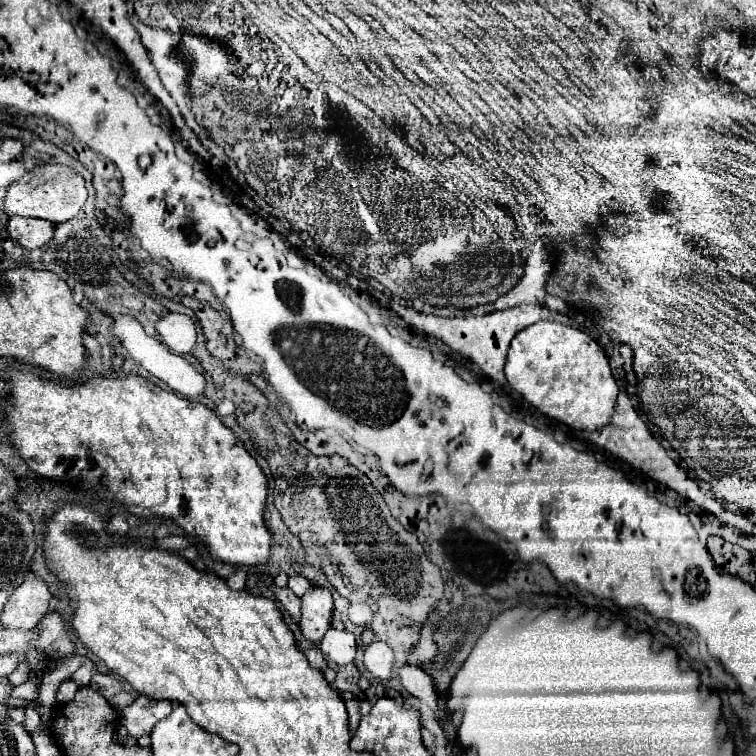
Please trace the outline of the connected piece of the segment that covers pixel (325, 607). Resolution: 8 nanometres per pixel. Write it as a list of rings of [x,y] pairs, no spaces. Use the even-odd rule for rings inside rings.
[[[312,585],[302,597],[302,615],[300,615],[300,629],[304,637],[312,643],[320,643],[322,637],[326,635],[330,627],[330,617],[332,617],[332,595],[328,589]]]

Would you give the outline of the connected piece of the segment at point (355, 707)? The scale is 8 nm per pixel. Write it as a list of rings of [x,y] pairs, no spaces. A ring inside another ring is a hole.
[[[346,697],[346,709],[348,709],[348,717],[350,717],[350,733],[354,733],[360,723],[360,699]]]

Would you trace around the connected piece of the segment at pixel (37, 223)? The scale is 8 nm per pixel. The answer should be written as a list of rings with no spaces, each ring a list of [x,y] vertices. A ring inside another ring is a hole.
[[[10,217],[6,231],[8,231],[8,237],[20,243],[24,249],[38,249],[52,239],[54,225],[44,219]]]

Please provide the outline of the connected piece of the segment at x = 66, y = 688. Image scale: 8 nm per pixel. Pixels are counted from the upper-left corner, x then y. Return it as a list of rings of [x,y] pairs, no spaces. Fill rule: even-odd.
[[[70,679],[70,681],[64,681],[64,683],[60,685],[60,689],[58,689],[58,701],[60,701],[60,703],[68,703],[70,699],[74,699],[76,691],[78,691],[78,685],[76,685],[72,679]]]

